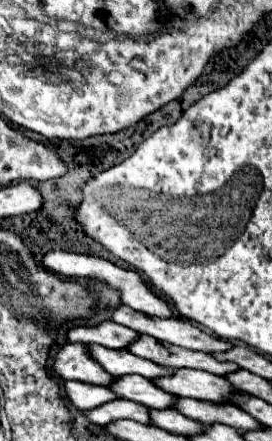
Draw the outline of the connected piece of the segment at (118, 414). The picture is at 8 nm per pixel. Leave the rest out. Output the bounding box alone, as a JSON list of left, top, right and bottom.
[82,399,150,425]

